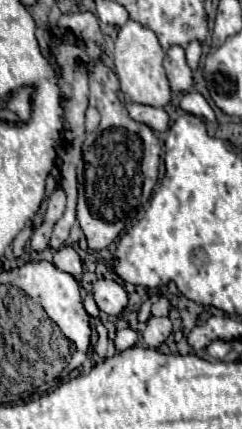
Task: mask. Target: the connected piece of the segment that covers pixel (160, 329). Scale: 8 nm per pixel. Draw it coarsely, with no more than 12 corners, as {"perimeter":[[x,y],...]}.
{"perimeter":[[149,317],[143,339],[151,347],[171,333],[169,317]]}

